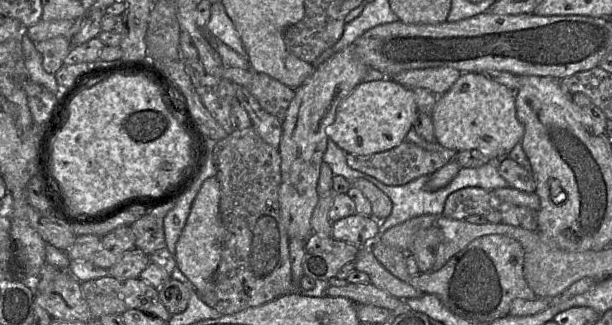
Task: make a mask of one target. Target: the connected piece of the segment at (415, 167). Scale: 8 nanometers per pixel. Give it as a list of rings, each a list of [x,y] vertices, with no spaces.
[[[404,141],[390,150],[371,155],[346,155],[347,164],[352,169],[372,176],[389,186],[401,186],[419,178],[420,176],[430,176],[451,160],[453,159],[449,159],[438,152],[423,149],[419,145],[410,141]]]

